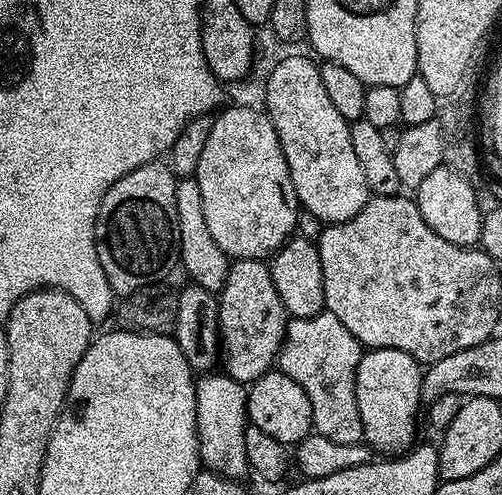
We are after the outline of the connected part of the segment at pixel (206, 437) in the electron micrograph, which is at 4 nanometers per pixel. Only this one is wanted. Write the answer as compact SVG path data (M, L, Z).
M210 371L196 378L195 403L197 404L197 438L201 448L201 464L208 472L219 473L223 477L244 478L249 464L247 463L247 447L245 446L245 426L247 414L245 404L249 398L246 386L236 381L224 371Z

